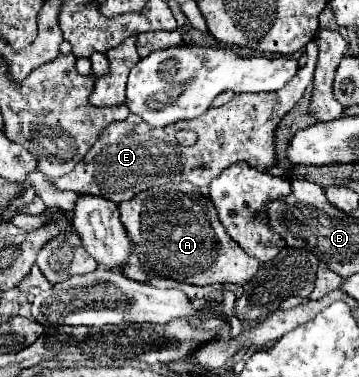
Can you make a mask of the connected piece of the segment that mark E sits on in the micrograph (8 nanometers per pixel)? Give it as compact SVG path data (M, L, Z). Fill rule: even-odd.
M307 44L307 64L277 92L261 94L235 94L227 104L219 108L209 108L205 114L193 120L179 120L165 128L153 128L143 122L137 114L129 114L127 120L111 124L101 132L97 144L85 154L85 158L73 168L73 172L49 180L59 190L73 190L91 196L109 198L115 204L131 200L137 192L187 180L199 188L207 188L213 178L217 178L225 168L237 162L249 162L259 172L277 166L275 156L275 130L281 118L299 102L305 88L313 82L313 72L317 64L317 46ZM177 128L193 128L199 138L197 144L183 148L175 140Z

